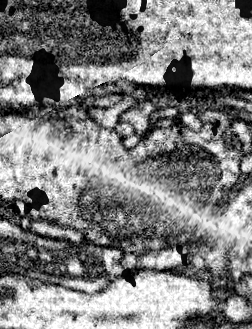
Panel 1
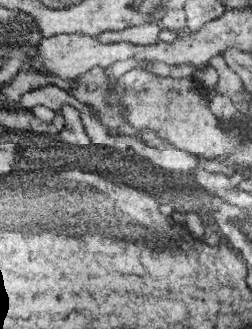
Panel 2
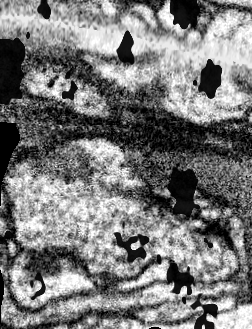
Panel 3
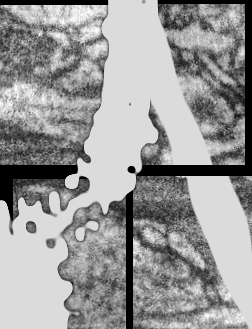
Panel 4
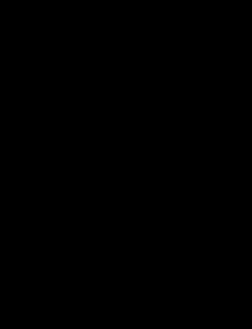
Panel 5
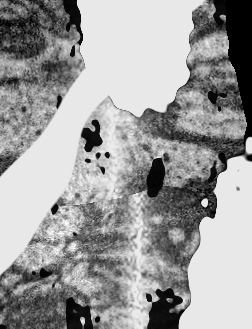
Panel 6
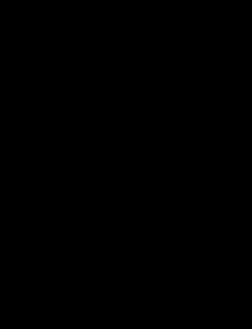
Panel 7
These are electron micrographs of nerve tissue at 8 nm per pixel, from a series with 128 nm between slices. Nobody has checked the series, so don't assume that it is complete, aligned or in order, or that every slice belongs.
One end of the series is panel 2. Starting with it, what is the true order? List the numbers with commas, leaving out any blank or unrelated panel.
2, 4, 3, 6, 1

